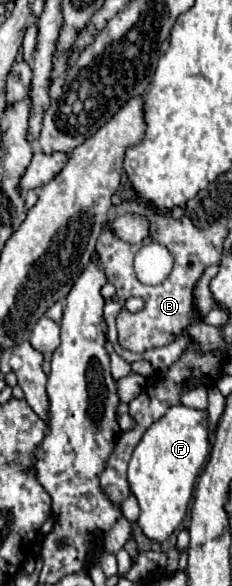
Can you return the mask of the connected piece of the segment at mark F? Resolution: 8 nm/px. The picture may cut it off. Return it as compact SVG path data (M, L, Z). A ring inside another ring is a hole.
M184 404L170 406L166 414L144 432L128 464L128 482L140 504L138 526L150 540L166 540L184 520L196 480L208 460L208 452L210 430L206 410L188 408Z

